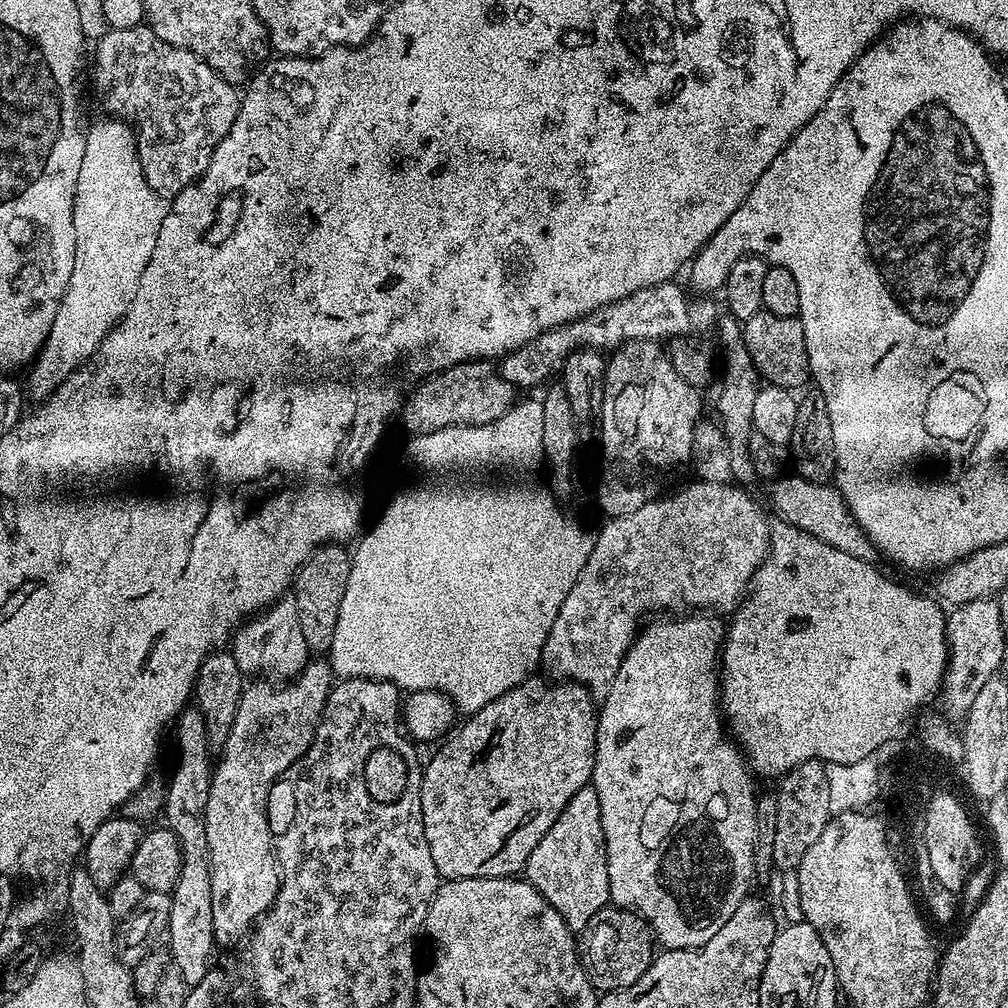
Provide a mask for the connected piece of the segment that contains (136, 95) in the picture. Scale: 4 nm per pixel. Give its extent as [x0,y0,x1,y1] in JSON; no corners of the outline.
[92,26,241,198]

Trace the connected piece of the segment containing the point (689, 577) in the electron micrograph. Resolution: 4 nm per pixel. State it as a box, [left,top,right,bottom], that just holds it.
[540,480,772,702]

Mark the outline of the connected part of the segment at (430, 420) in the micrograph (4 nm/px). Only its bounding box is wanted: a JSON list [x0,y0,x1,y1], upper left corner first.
[402,360,518,436]

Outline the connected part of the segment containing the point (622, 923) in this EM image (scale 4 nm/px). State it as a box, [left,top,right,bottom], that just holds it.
[578,906,654,993]

